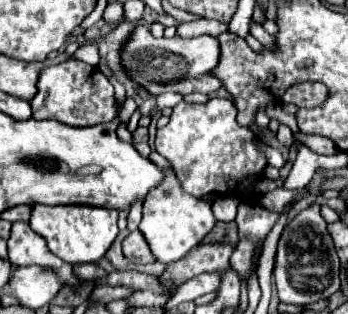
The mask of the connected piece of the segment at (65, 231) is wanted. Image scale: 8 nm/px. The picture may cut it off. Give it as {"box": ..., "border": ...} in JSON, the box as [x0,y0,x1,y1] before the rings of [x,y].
{"box":[30,204,118,264],"border":[[[30,204],[30,226],[46,240],[52,254],[62,258],[68,264],[78,262],[96,262],[100,260],[118,234],[118,212],[94,206],[46,206]]]}

